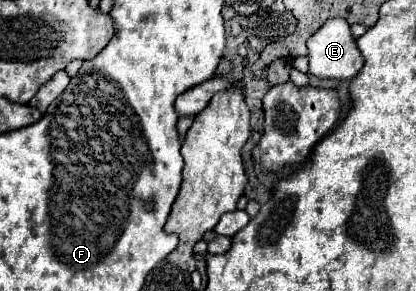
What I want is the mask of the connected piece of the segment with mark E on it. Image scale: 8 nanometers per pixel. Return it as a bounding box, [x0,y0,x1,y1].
[309,18,363,80]

